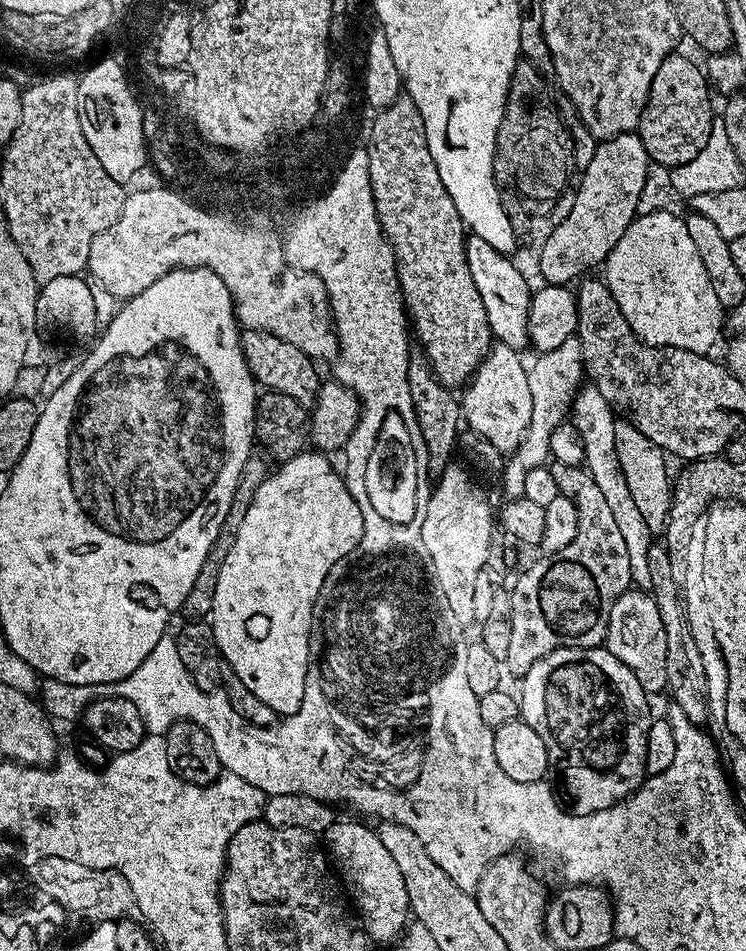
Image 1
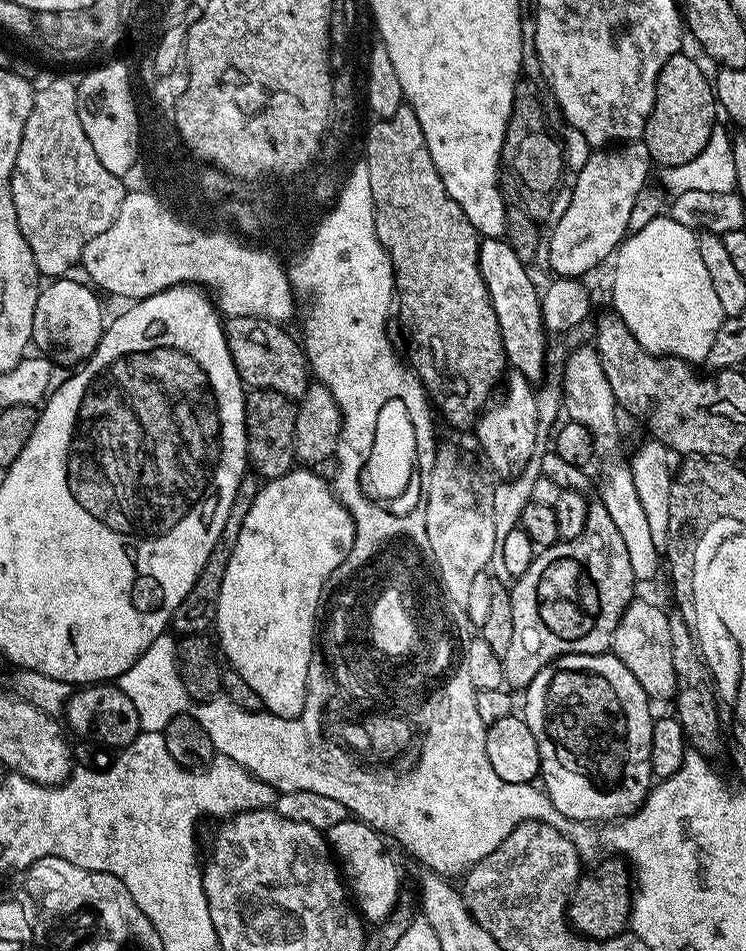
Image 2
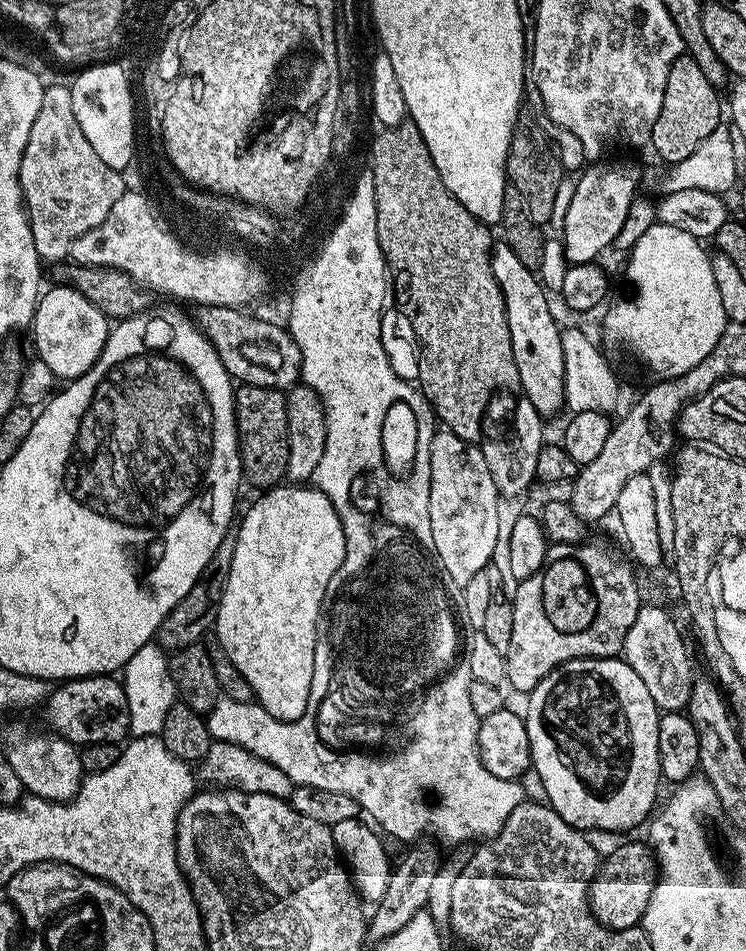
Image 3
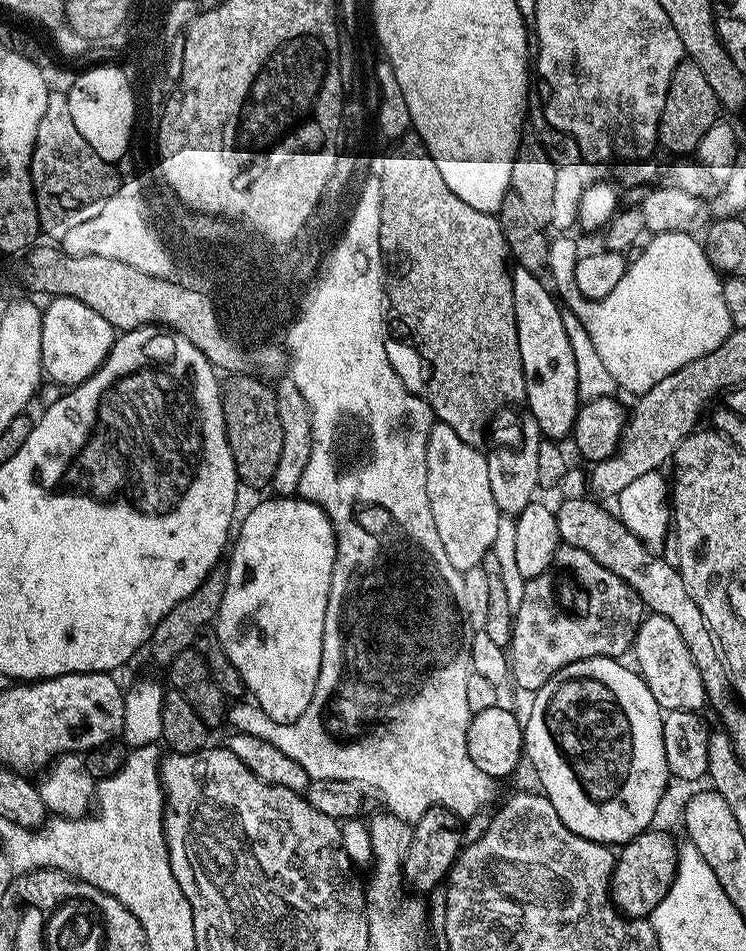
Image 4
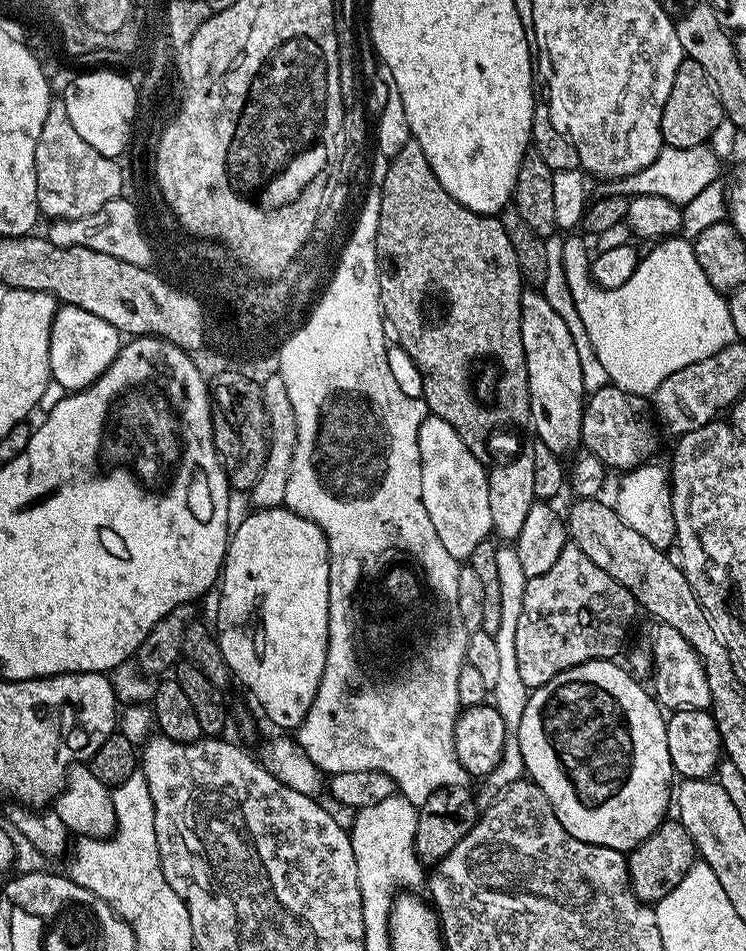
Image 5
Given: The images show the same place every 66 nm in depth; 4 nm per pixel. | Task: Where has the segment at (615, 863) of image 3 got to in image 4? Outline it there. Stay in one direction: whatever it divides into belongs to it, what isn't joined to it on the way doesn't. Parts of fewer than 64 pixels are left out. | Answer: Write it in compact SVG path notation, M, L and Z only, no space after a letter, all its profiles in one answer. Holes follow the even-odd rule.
M649 830L629 840L627 844L619 849L616 856L616 865L612 867L612 887L610 889L610 899L617 912L629 918L648 918L652 911L666 898L670 886L676 877L676 862L678 859L677 841L672 841L664 832Z

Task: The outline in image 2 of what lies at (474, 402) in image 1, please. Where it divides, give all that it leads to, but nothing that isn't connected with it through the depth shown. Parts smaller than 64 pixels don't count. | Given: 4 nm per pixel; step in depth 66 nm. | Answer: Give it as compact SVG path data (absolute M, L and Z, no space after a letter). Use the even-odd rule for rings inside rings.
M515 370L509 371L506 376L508 389L504 397L496 405L485 407L479 413L474 425L476 440L488 459L487 467L497 472L501 481L509 481L512 477L522 474L526 464L538 448L538 402L536 401L537 389L533 381L528 380L523 374Z

